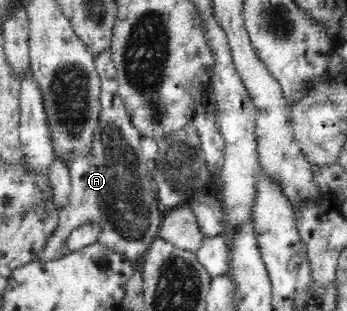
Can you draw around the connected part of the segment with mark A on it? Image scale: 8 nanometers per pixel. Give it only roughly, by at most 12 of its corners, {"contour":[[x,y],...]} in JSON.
{"contour":[[112,52],[94,59],[102,107],[88,154],[39,261],[76,227],[143,273],[162,226],[142,137],[118,94]]}

